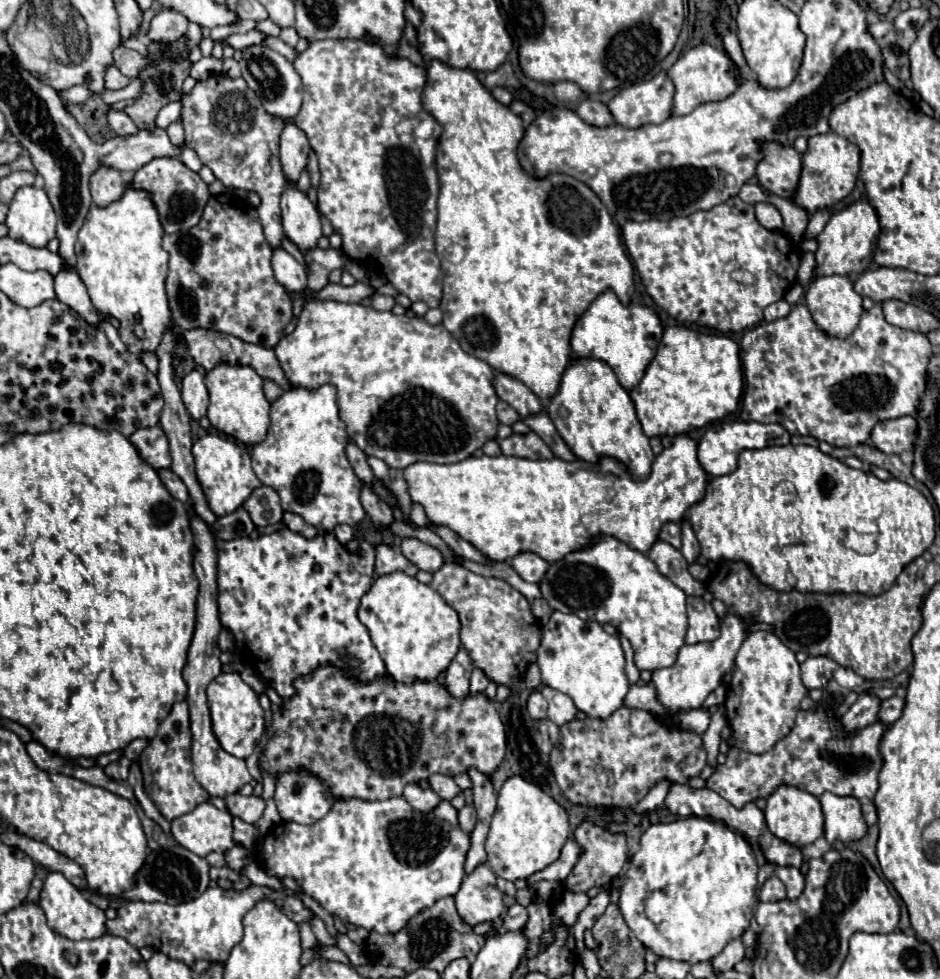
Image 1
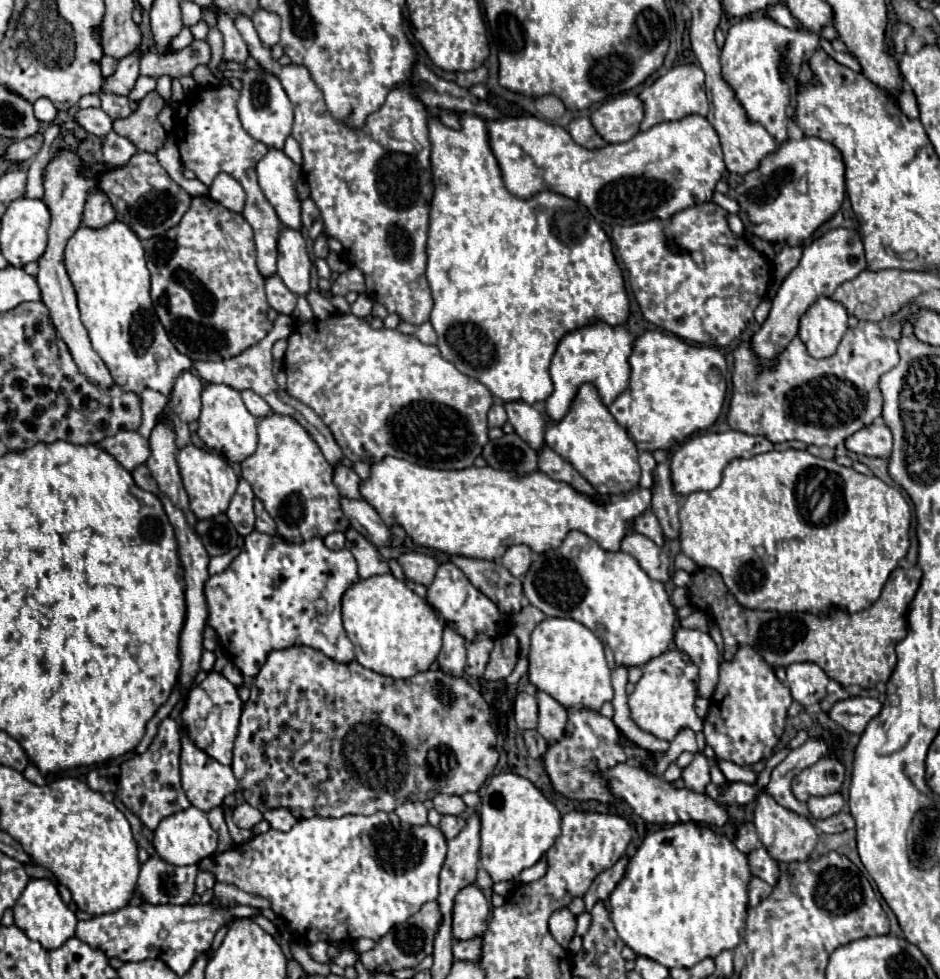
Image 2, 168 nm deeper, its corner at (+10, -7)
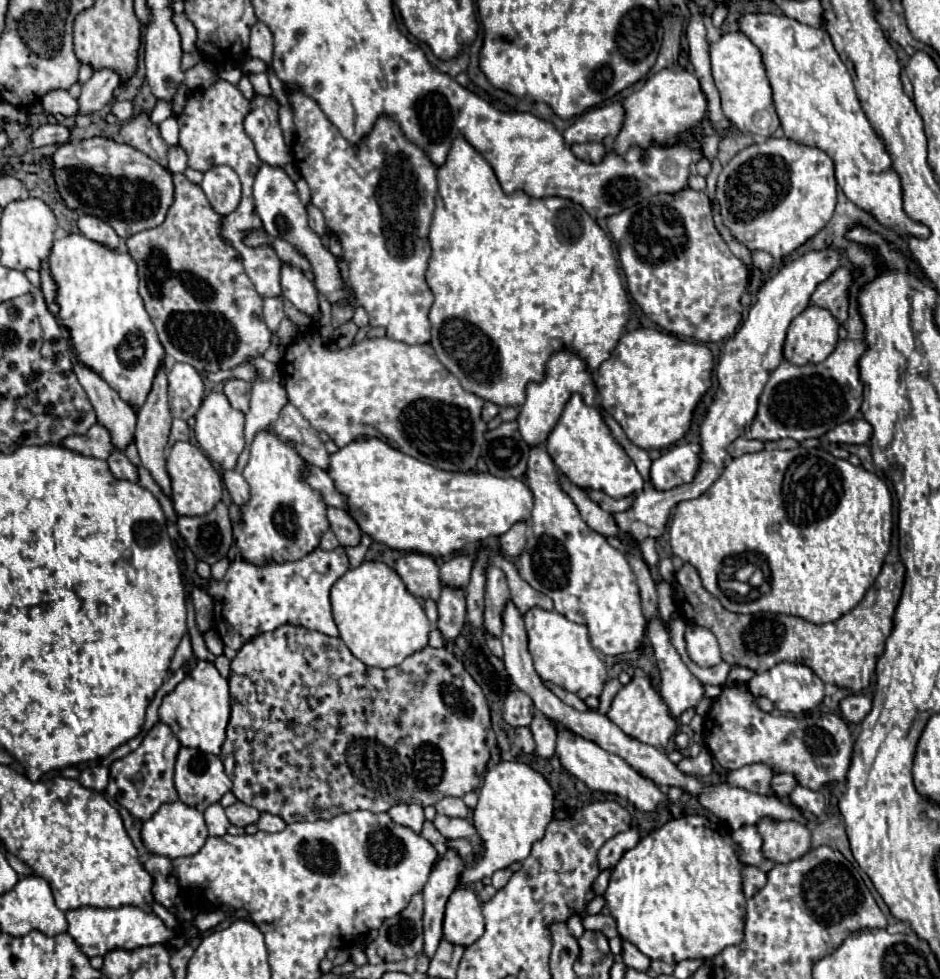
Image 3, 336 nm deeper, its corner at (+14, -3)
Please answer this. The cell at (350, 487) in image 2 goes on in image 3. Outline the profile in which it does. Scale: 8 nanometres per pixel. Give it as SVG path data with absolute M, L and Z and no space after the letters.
M290 402L282 408L280 418L274 424L274 432L282 440L294 440L298 452L308 464L322 470L330 470L330 454L320 440L320 432L314 430L310 422Z

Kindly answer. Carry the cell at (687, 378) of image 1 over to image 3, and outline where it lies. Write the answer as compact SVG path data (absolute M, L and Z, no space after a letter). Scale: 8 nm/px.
M638 328L624 334L610 354L606 362L598 368L598 396L600 406L622 426L626 436L644 450L650 448L666 448L676 444L684 438L684 434L692 426L694 410L706 396L708 388L712 386L712 370L714 370L714 356L712 352L698 342L684 342L668 332L660 332L656 328Z

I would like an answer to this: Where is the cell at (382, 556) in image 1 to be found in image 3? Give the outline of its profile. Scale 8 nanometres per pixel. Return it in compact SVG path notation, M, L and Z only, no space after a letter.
M328 508L328 522L330 522L330 528L342 546L358 546L360 544L362 532L346 510Z

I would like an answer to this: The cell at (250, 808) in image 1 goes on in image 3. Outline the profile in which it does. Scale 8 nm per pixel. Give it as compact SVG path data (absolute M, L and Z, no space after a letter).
M236 802L236 804L232 804L232 806L226 808L226 816L236 826L248 826L248 824L256 824L258 822L260 812L256 808L252 808L252 806Z

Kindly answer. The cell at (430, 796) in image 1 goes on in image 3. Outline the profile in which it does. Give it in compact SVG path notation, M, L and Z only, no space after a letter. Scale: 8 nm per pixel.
M396 804L394 808L388 810L390 818L402 826L408 826L412 828L414 832L420 832L422 830L422 824L424 824L424 812L420 806L416 804Z

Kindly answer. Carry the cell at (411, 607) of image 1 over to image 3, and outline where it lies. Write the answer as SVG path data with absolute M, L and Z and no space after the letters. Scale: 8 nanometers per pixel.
M362 562L358 568L350 568L334 586L330 592L332 602L332 614L334 622L340 630L342 642L348 646L348 650L366 666L374 668L394 668L402 664L404 658L412 656L414 652L420 652L428 646L428 634L430 634L430 620L426 618L420 602L416 596L412 596L402 578L394 572L394 568L386 566L384 562Z

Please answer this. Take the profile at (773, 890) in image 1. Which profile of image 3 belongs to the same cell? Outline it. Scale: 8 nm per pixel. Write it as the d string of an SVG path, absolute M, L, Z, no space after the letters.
M744 866L744 870L742 870L742 886L744 886L744 896L752 898L758 890L762 890L766 886L766 874L760 868Z

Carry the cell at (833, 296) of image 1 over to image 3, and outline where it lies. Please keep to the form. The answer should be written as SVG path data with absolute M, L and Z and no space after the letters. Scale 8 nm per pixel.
M808 306L788 328L784 358L790 364L820 364L838 342L838 320L828 308Z

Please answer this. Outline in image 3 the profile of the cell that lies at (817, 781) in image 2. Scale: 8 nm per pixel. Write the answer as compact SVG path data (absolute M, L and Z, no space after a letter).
M776 774L772 778L772 790L776 796L788 796L798 786L794 774Z

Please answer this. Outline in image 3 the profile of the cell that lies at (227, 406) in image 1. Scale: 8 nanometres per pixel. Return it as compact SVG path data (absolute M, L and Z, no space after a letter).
M210 392L202 400L202 406L196 414L194 434L196 434L200 448L206 452L210 460L218 462L226 470L232 470L236 466L240 452L244 450L244 412L230 408L230 402L226 400L224 392Z

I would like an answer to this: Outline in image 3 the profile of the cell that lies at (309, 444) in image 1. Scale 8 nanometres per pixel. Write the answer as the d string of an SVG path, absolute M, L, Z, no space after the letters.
M270 428L258 432L250 446L250 460L242 472L250 486L250 500L242 506L244 522L234 526L234 542L244 560L258 566L268 560L288 562L306 556L318 546L322 534L330 528L326 516L328 504L322 500L322 492L310 488L306 482L308 474L306 460L294 452L290 440L282 440Z

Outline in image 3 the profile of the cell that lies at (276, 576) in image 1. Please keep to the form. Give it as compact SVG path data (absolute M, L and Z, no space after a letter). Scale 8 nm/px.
M338 546L330 552L316 548L302 560L286 564L262 564L262 568L242 558L236 558L222 580L212 578L210 564L196 562L196 574L208 580L208 584L200 588L214 602L216 632L220 634L222 642L232 650L242 648L242 644L248 644L250 640L254 640L254 636L260 636L262 632L274 632L274 628L280 628L282 624L298 624L338 638L340 634L334 624L330 606L330 588L340 576L348 572L348 568L350 564L344 546Z

